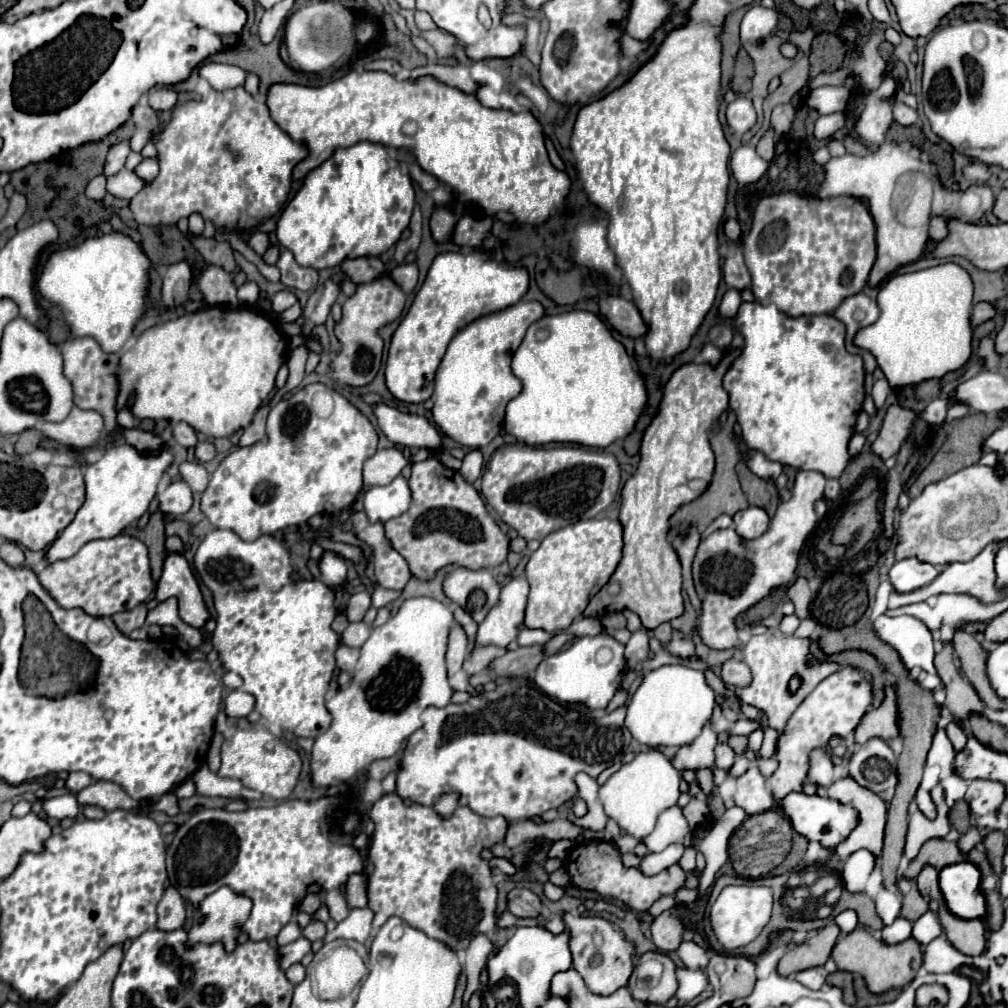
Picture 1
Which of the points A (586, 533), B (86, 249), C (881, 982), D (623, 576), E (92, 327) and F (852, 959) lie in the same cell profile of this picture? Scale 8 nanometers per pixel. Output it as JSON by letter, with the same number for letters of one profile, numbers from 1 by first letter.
{"A":1,"B":2,"C":3,"D":4,"E":2,"F":3}

